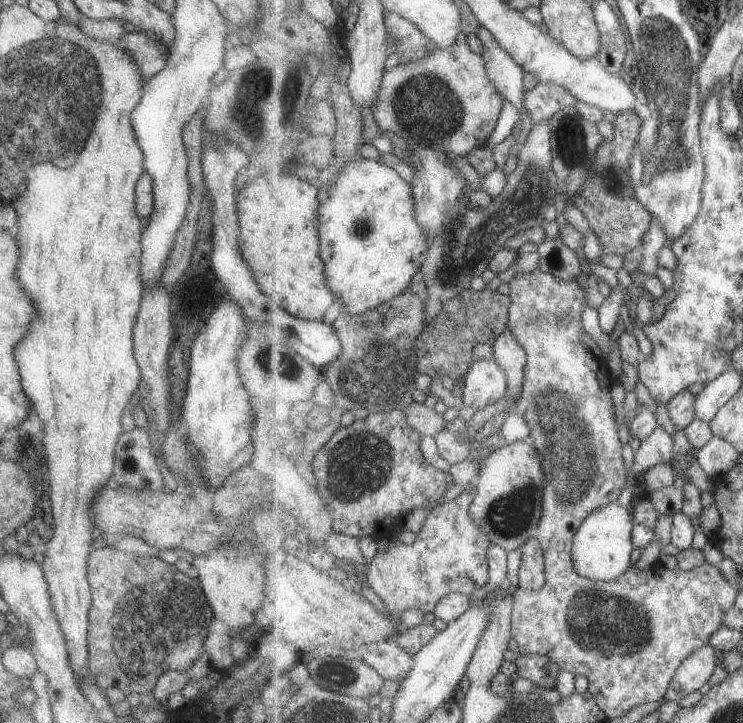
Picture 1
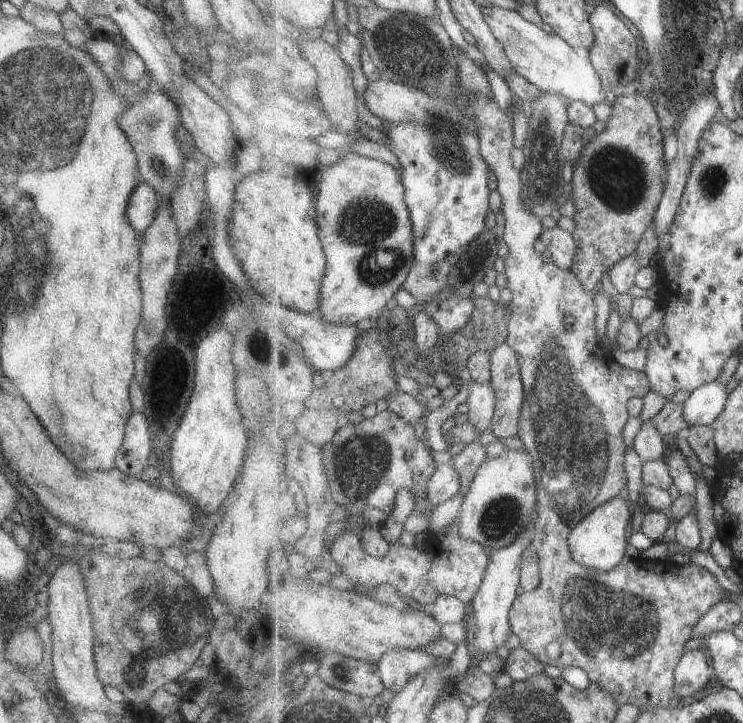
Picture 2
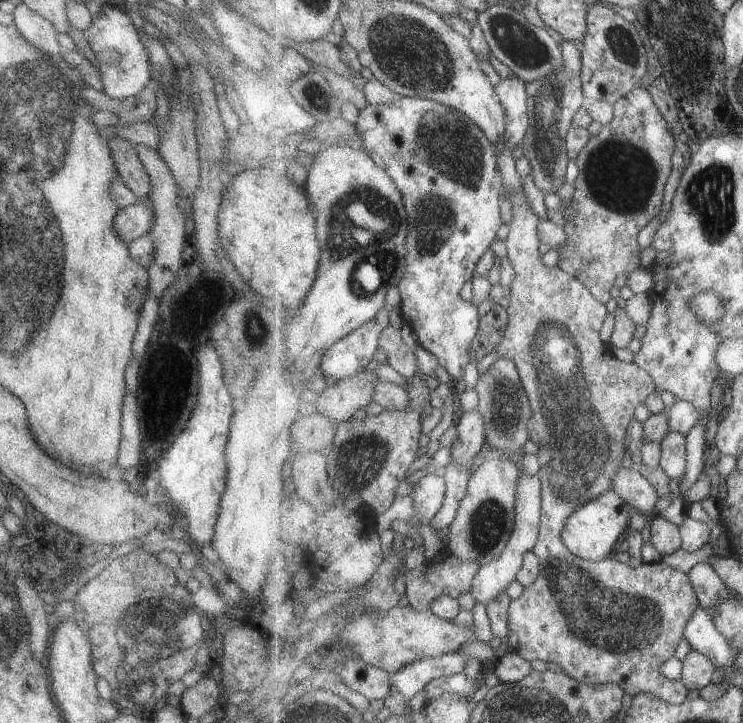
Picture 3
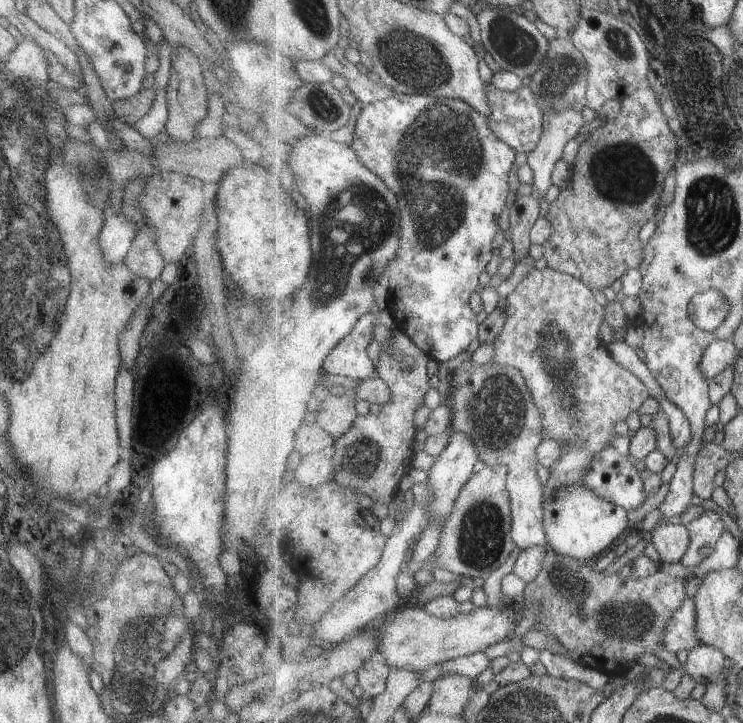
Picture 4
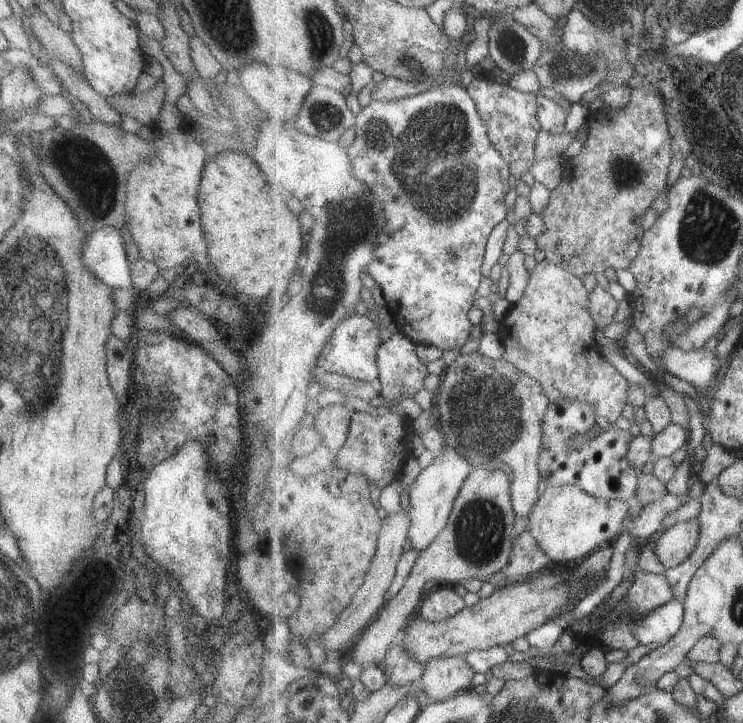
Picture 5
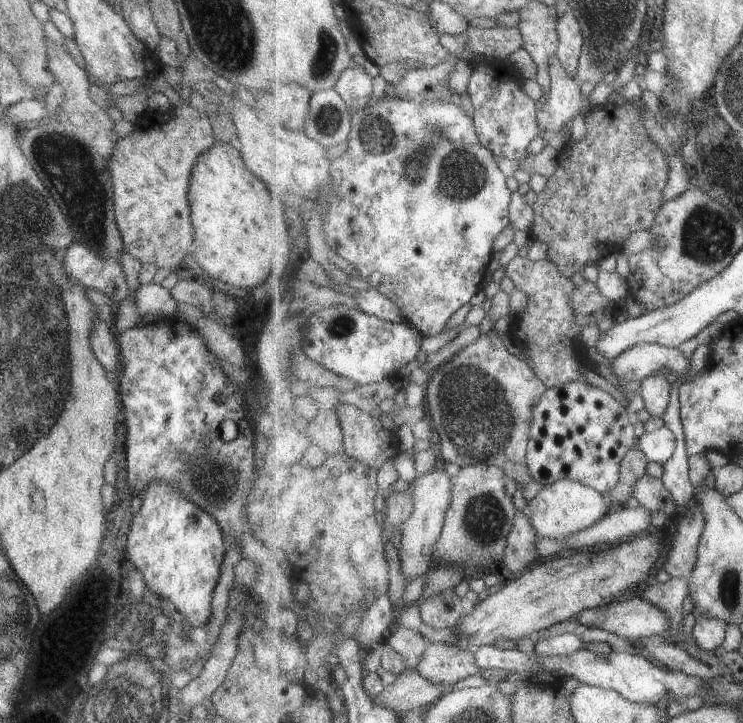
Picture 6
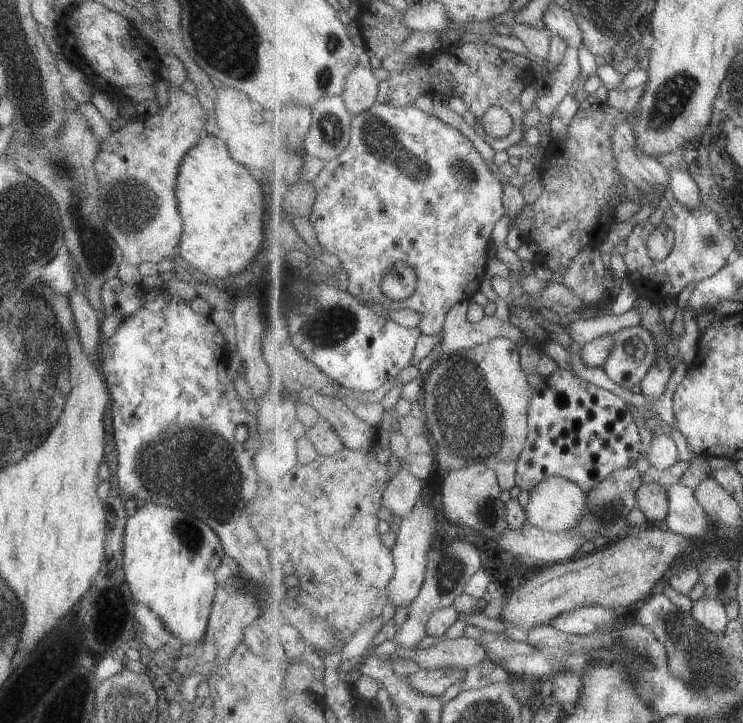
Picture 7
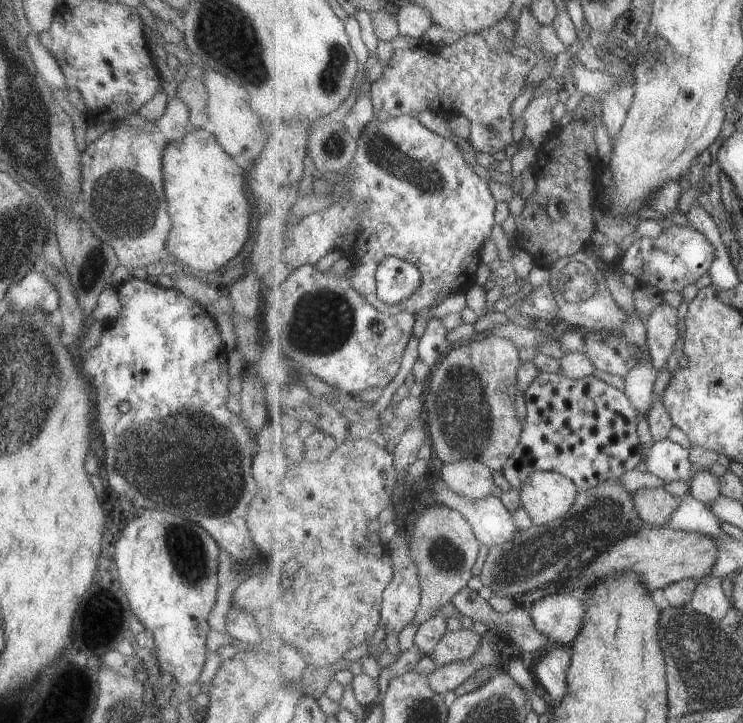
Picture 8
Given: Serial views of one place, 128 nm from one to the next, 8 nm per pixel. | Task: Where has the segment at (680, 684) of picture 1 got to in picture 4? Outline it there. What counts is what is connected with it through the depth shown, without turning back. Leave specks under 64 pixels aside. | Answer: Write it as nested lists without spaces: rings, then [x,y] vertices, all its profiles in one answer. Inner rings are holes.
[[[711,645],[697,646],[687,656],[685,675],[699,684],[709,684],[723,675],[725,660],[727,656],[723,650]]]

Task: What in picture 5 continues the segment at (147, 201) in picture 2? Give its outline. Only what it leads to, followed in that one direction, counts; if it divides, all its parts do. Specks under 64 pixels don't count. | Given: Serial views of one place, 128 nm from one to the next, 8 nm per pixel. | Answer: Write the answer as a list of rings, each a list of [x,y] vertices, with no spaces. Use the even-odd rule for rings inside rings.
[[[101,228],[85,236],[81,260],[85,268],[111,290],[131,285],[130,264],[117,228]]]

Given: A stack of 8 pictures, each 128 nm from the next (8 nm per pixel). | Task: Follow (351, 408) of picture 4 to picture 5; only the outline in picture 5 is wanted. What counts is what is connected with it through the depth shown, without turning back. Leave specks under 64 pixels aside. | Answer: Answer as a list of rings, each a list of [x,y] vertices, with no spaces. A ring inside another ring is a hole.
[[[329,405],[329,408],[325,408],[325,420],[321,420],[323,426],[317,426],[317,432],[323,434],[329,450],[339,452],[347,442],[351,422],[352,409],[349,406]]]

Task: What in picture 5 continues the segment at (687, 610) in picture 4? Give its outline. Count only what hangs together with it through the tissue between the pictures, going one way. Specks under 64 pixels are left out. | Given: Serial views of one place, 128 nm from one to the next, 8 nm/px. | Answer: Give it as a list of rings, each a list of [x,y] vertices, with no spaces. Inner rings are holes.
[[[673,599],[669,600],[667,604],[663,604],[661,608],[653,610],[651,614],[643,616],[641,620],[635,620],[631,630],[640,644],[662,646],[679,632],[684,618],[684,600]]]

